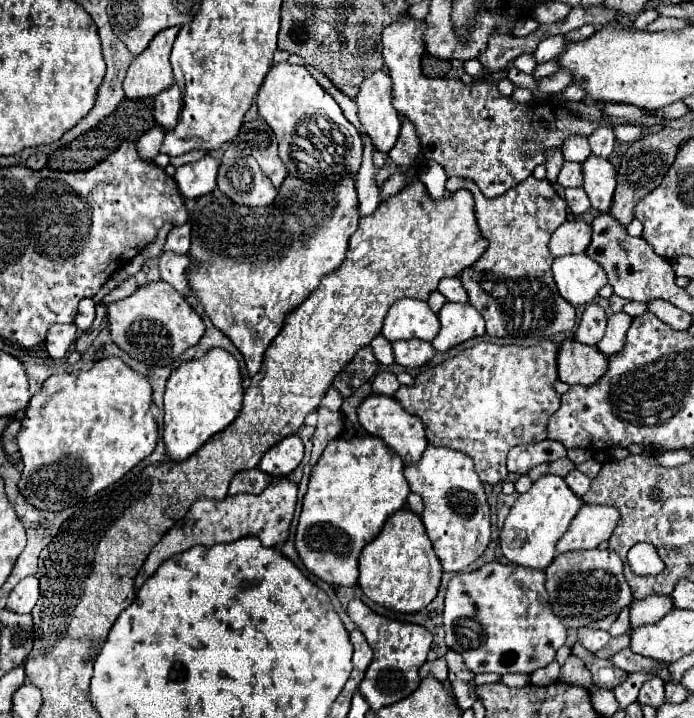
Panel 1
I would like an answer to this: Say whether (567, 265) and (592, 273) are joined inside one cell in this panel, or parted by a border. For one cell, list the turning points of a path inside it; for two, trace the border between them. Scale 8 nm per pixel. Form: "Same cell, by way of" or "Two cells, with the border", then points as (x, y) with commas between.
Same cell, by way of (580, 267)

